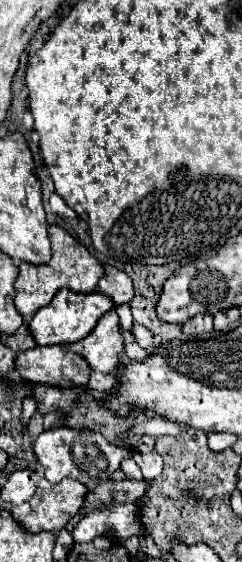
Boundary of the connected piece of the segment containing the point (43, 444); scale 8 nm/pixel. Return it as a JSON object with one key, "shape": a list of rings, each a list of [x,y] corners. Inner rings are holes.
{"shape":[[[67,426],[43,430],[39,434],[39,438],[35,440],[33,450],[35,450],[35,456],[37,456],[39,464],[43,466],[43,474],[49,482],[57,484],[63,478],[71,476],[71,478],[79,480],[81,484],[85,484],[89,490],[97,488],[99,482],[109,480],[111,474],[119,468],[121,460],[133,458],[133,454],[127,448],[109,444],[101,434],[97,434],[93,430],[75,430],[75,428],[67,428]]]}

